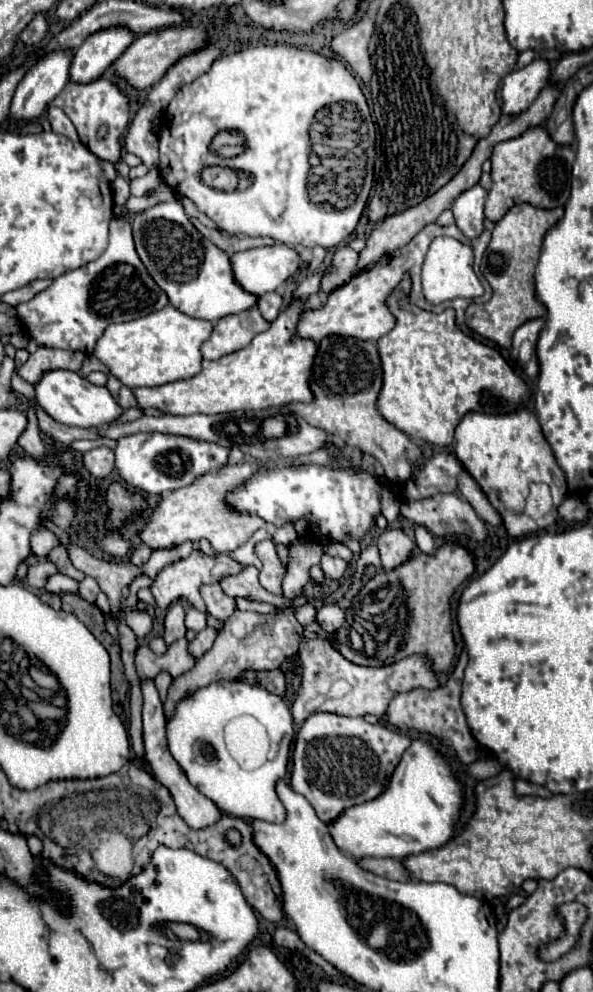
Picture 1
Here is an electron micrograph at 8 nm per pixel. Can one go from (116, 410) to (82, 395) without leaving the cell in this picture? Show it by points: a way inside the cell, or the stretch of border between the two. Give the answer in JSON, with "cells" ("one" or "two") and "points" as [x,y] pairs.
{"cells":"one","points":[[101,399]]}

